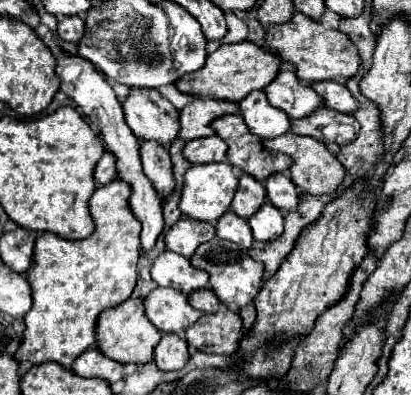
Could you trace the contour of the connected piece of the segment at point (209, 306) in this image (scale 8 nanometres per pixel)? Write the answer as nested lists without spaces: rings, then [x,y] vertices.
[[[197,290],[193,294],[189,294],[189,304],[197,310],[203,312],[203,318],[199,322],[195,322],[191,328],[185,330],[185,338],[189,342],[189,346],[193,350],[199,352],[207,352],[207,354],[223,354],[223,356],[231,356],[237,352],[239,342],[245,336],[243,330],[243,322],[239,318],[239,314],[231,312],[227,306],[223,306],[219,302],[219,298],[211,292],[211,290]]]

